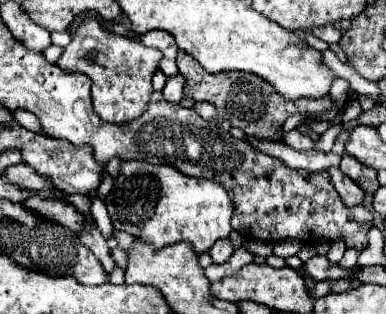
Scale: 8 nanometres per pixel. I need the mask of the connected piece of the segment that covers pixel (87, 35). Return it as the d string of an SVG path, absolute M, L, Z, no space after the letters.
M85 18L77 34L63 50L57 66L67 72L83 72L91 78L91 98L95 112L109 124L125 124L139 118L151 100L151 78L157 72L161 52L127 36L117 36L101 28L95 18Z

